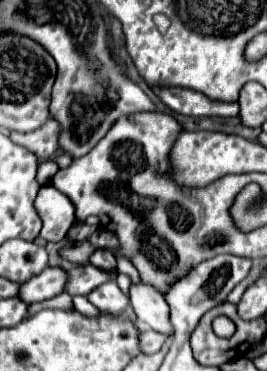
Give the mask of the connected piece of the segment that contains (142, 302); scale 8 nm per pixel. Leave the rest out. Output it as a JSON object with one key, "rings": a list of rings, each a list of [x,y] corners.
{"rings":[[[138,283],[130,287],[130,305],[134,307],[134,313],[140,323],[152,327],[154,331],[168,337],[168,345],[172,343],[172,323],[168,319],[168,303],[162,293],[158,293],[154,287]]]}

